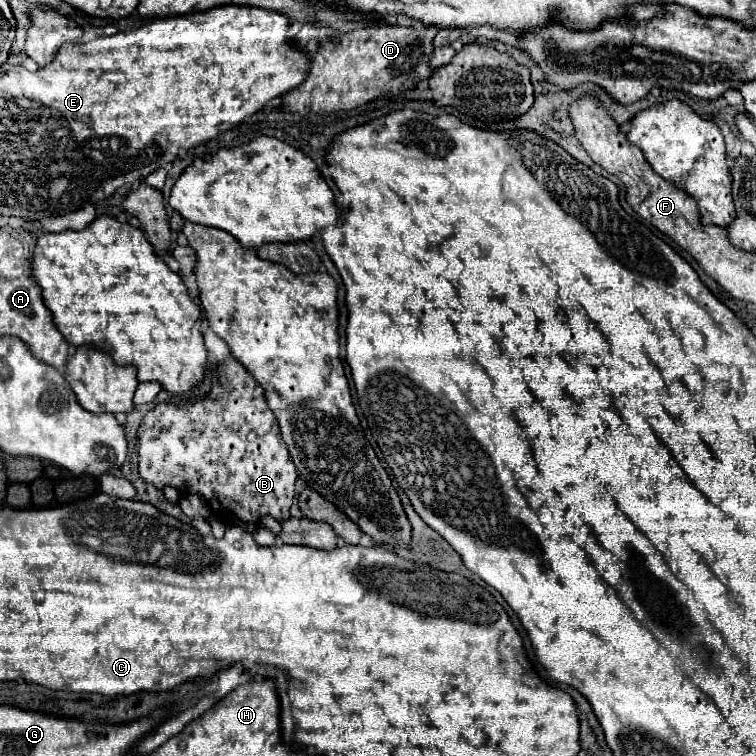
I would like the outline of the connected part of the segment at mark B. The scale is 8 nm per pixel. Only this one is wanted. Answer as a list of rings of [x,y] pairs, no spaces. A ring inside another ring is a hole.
[[[227,358],[219,374],[221,384],[205,400],[181,408],[157,404],[145,414],[137,432],[139,474],[159,490],[173,486],[201,494],[217,520],[255,532],[265,514],[277,520],[289,516],[297,470],[255,378],[235,358]]]

